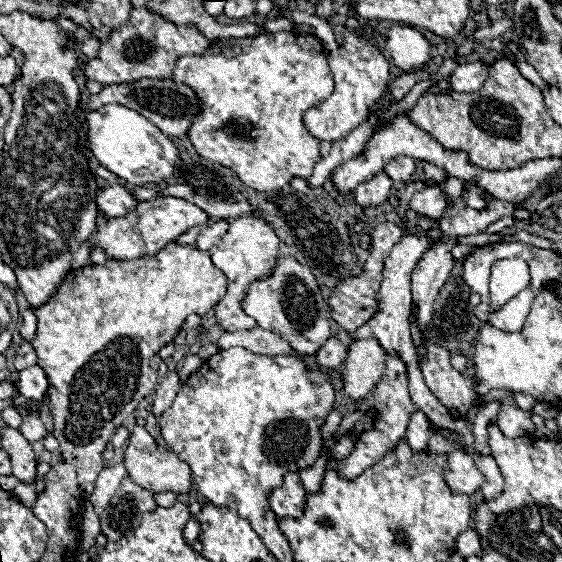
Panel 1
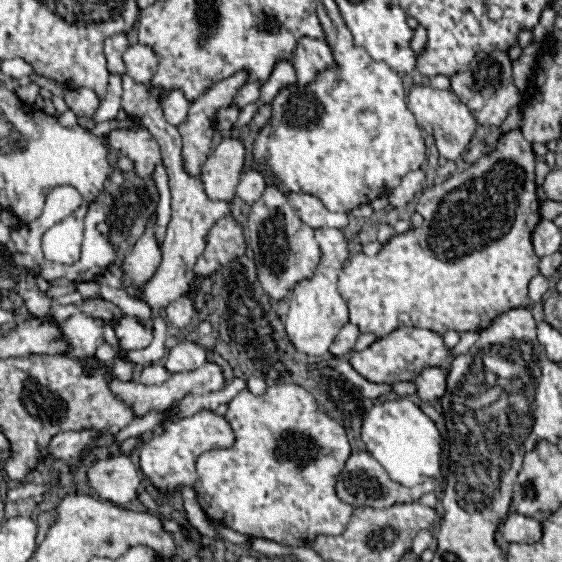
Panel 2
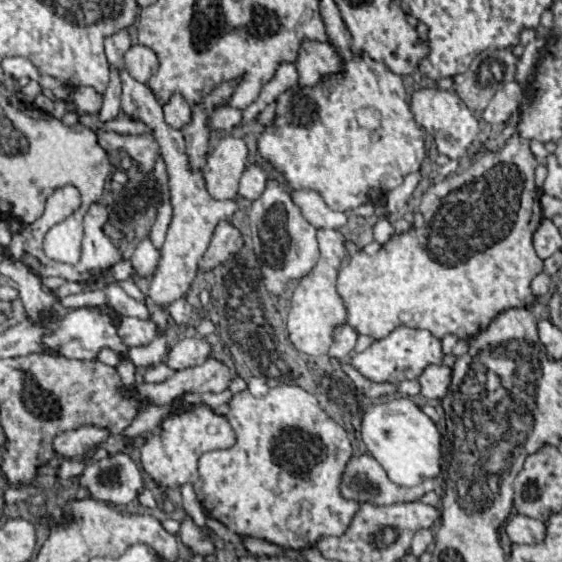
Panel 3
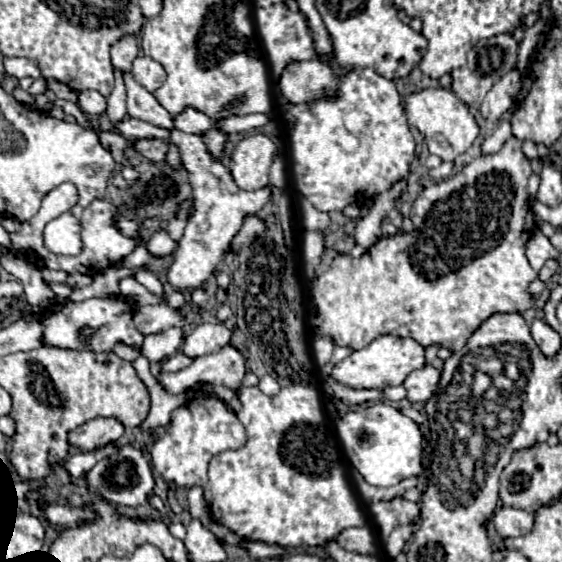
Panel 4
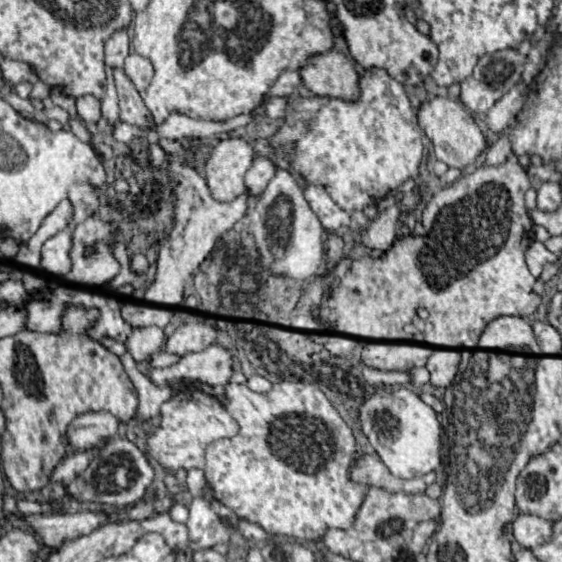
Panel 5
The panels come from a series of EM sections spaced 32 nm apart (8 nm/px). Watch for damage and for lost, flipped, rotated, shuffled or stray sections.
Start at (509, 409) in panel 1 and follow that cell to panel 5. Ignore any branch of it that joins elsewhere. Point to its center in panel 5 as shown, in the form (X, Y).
(90, 110)

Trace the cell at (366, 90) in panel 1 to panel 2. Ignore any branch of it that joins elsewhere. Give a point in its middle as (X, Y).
(169, 459)

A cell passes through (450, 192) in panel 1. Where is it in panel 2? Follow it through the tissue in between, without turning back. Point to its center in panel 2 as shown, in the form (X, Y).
(106, 355)

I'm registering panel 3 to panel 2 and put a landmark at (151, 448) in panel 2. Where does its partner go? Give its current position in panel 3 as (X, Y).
(151, 448)

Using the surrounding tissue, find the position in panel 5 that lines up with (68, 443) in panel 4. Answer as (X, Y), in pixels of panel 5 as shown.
(58, 446)

